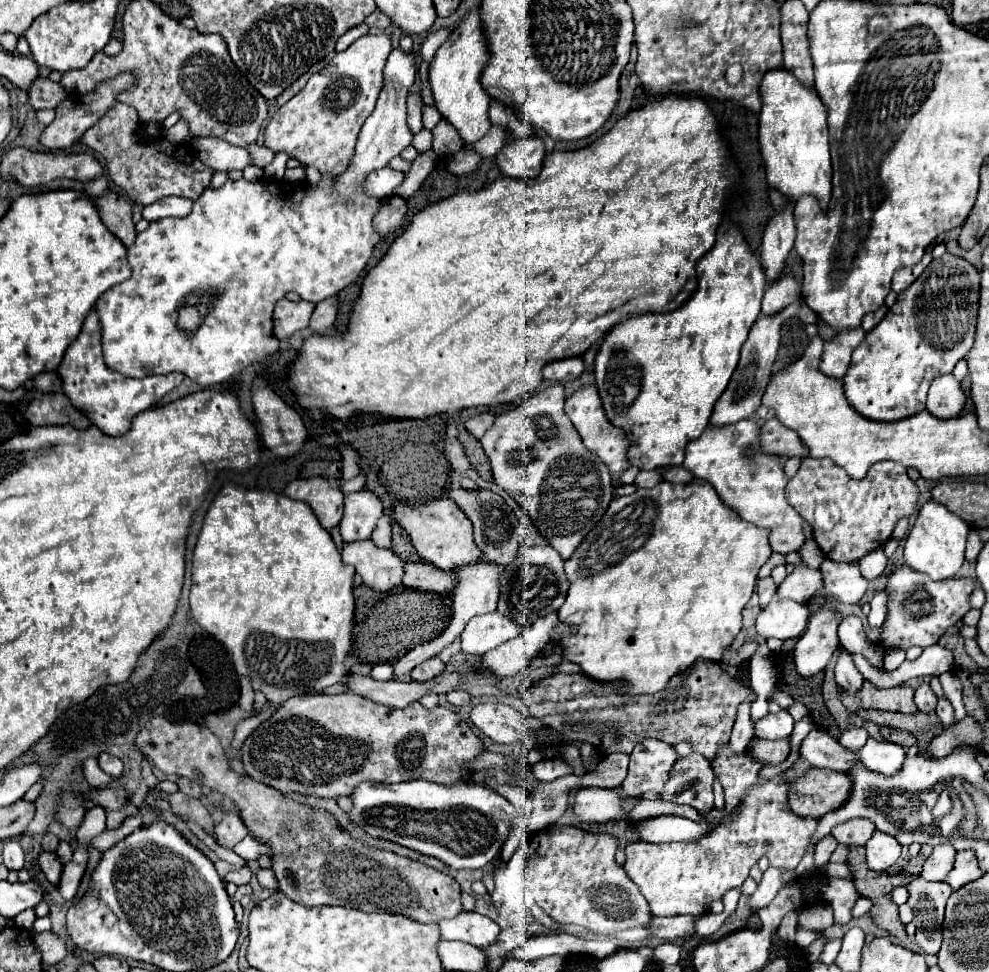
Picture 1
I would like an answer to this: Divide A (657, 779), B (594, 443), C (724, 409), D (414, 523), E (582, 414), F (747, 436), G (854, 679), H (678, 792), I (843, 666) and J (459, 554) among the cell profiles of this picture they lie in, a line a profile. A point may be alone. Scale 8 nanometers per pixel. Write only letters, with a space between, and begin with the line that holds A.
A
B E
C
D J
F
G I
H

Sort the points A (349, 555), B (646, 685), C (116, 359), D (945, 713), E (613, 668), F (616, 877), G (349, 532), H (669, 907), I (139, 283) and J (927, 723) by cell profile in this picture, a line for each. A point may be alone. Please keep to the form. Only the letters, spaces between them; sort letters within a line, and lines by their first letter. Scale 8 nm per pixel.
A
B E
C I
D
F
G
H
J

